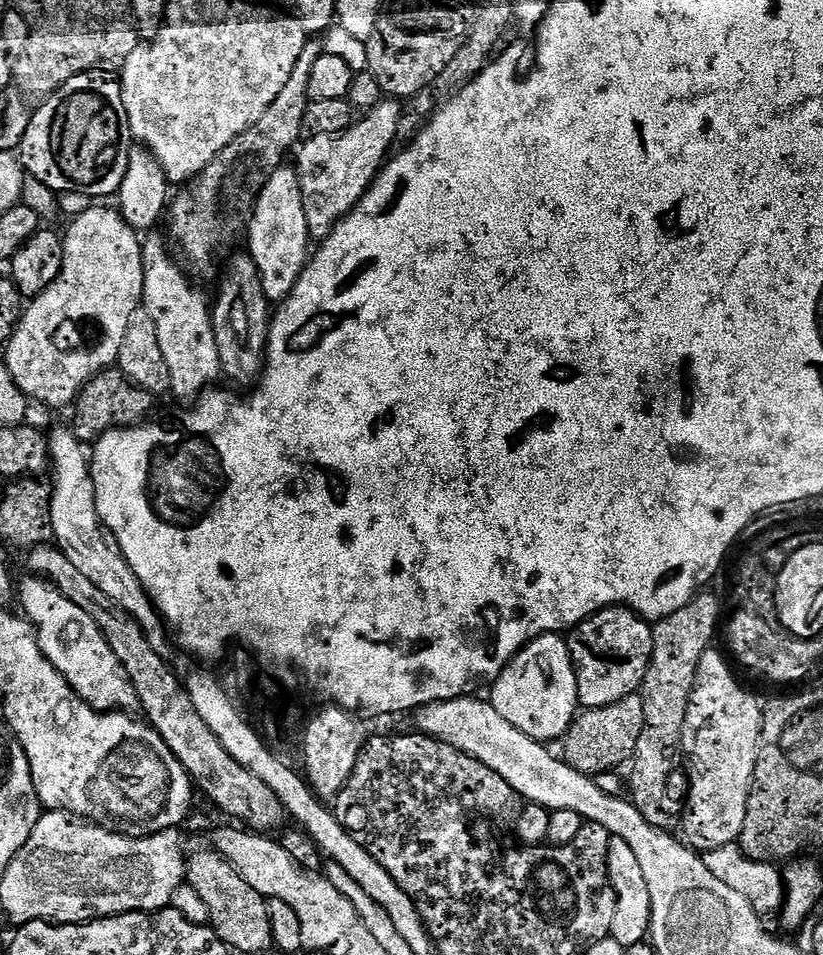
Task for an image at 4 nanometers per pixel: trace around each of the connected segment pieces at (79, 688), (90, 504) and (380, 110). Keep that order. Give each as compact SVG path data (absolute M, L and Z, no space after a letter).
M29 575L29 580L19 581L18 604L29 624L36 630L36 641L46 658L66 678L66 682L95 712L122 712L132 714L140 707L138 694L128 681L126 666L118 662L110 642L100 636L98 626L80 607L74 606L50 581L39 575Z
M71 427L56 428L48 436L50 457L50 515L53 523L53 541L70 563L83 574L102 594L107 594L113 602L118 602L126 614L136 619L136 624L144 631L150 646L162 657L167 657L169 629L164 617L148 597L138 574L126 562L119 544L110 539L109 533L100 522L94 482L92 481L92 461L89 449L72 432Z
M384 98L380 104L374 106L365 116L359 117L339 136L316 137L313 140L305 140L299 145L295 153L297 156L294 167L302 196L302 210L306 212L308 235L313 241L325 240L332 233L332 227L368 192L372 179L384 167L393 151L392 143L397 143L401 107L399 99Z

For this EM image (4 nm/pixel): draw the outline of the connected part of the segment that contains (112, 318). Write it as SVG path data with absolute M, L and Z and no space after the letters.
M93 206L71 221L63 233L62 274L42 294L31 297L20 317L20 325L3 349L2 362L14 374L18 390L29 401L48 408L75 405L82 389L100 372L107 372L119 361L126 326L141 307L144 298L144 250L138 232L126 223L115 207Z

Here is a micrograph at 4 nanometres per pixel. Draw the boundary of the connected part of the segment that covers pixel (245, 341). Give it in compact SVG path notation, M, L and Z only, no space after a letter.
M232 256L219 273L220 285L216 288L216 301L210 304L212 329L218 346L220 370L236 384L251 389L259 381L266 363L268 330L272 327L270 302L262 290L262 278L251 256Z

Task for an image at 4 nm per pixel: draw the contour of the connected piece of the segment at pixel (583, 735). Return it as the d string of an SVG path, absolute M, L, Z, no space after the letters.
M632 693L626 698L620 699L610 706L590 708L581 711L574 719L571 727L565 733L562 745L564 744L564 752L562 751L565 763L570 767L584 773L587 776L596 777L600 773L615 771L620 765L627 765L636 752L639 735L642 727L645 726L645 704L644 699L639 693Z

